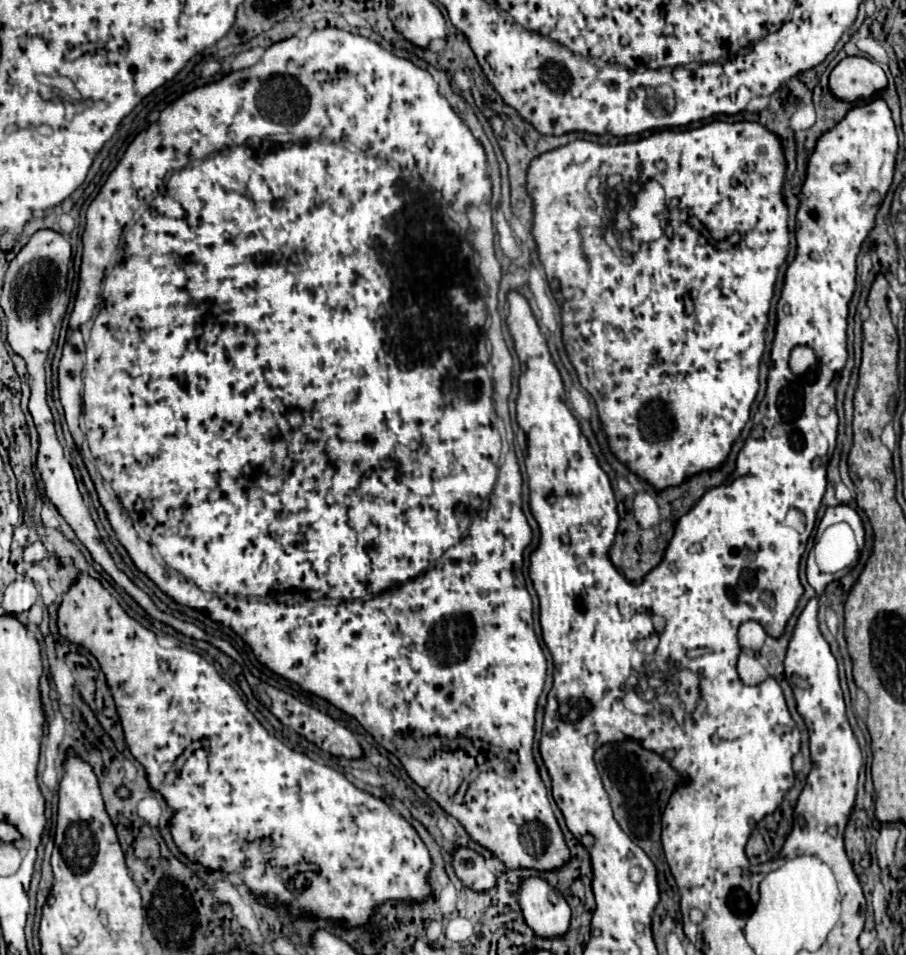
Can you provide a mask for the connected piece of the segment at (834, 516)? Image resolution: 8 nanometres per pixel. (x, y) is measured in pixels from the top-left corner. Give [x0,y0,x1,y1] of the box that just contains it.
[818,505,864,535]

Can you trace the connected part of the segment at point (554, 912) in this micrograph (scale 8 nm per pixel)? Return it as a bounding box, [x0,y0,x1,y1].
[520,877,570,937]

